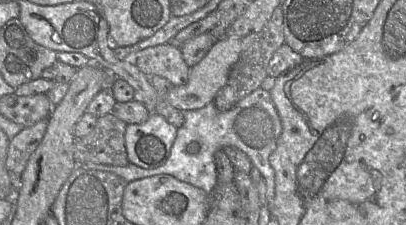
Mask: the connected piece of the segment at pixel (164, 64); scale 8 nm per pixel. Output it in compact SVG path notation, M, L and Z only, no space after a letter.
M166 43L147 47L131 59L146 76L161 76L173 86L187 82L189 66L183 60L180 46Z

